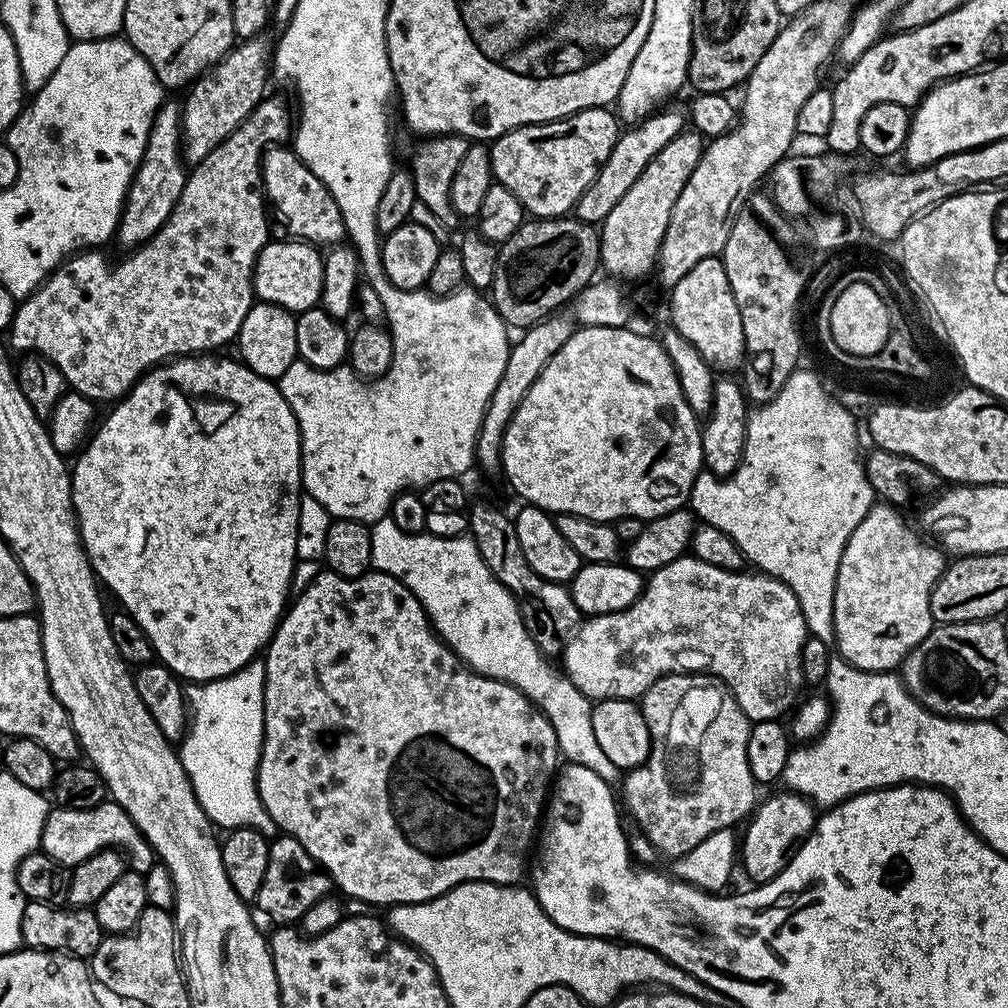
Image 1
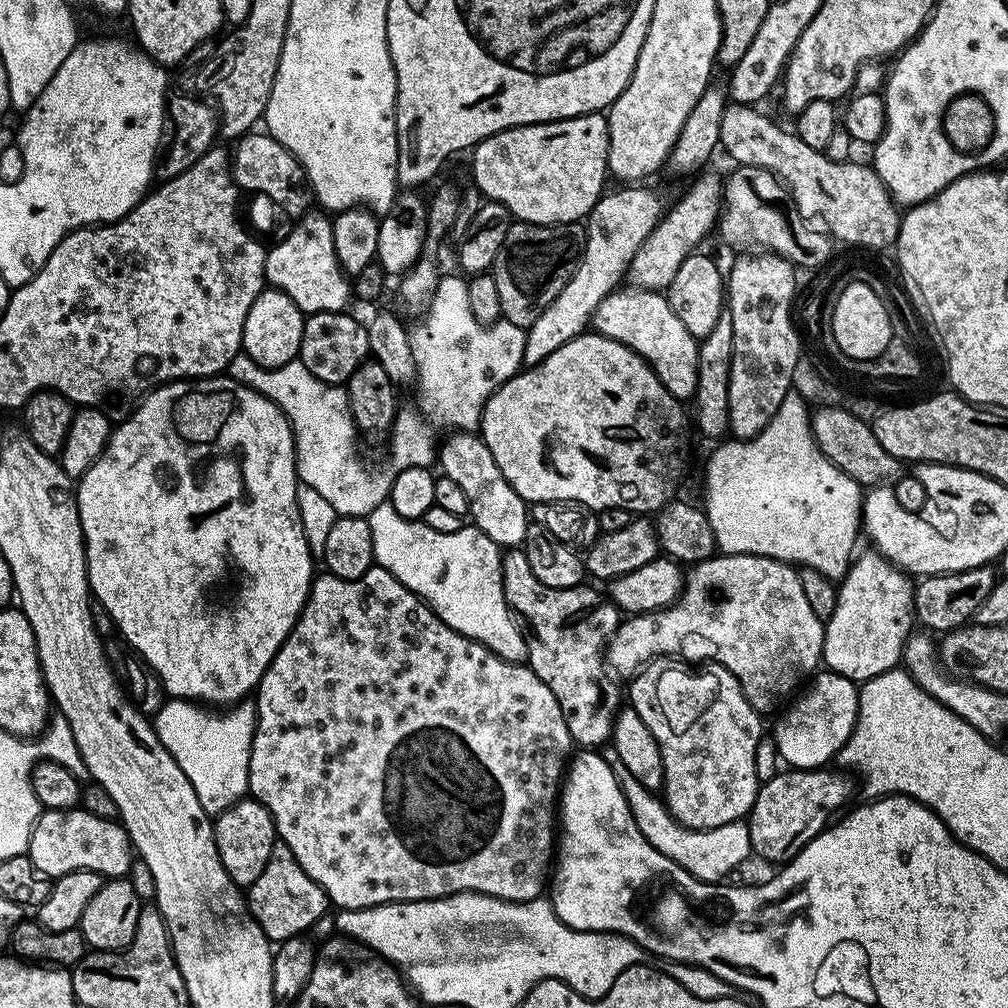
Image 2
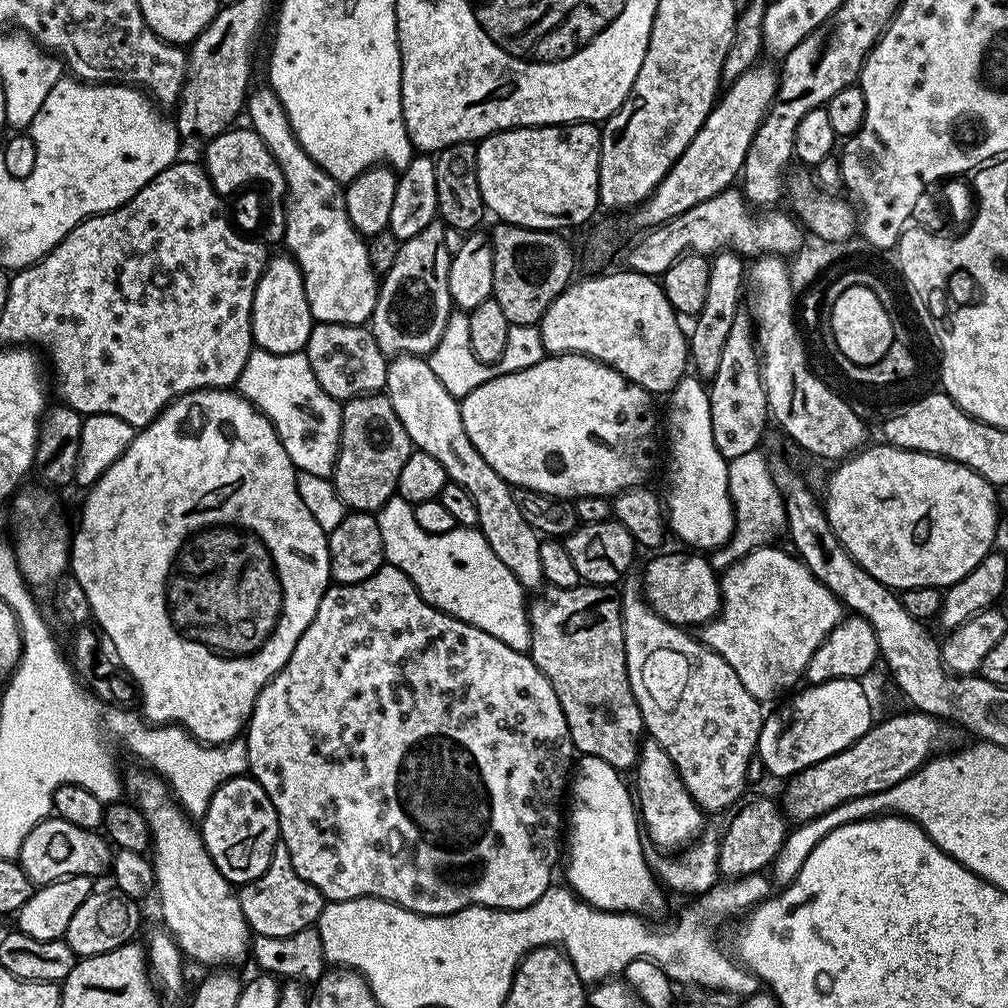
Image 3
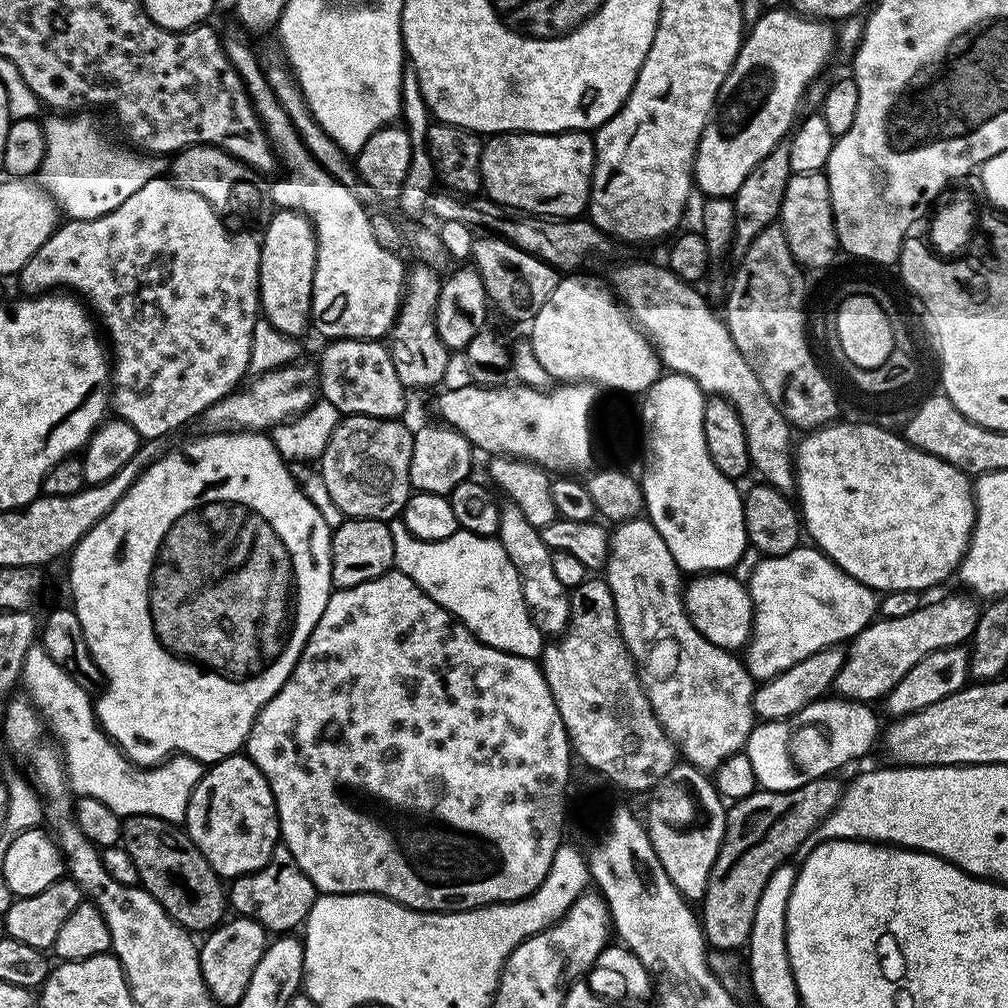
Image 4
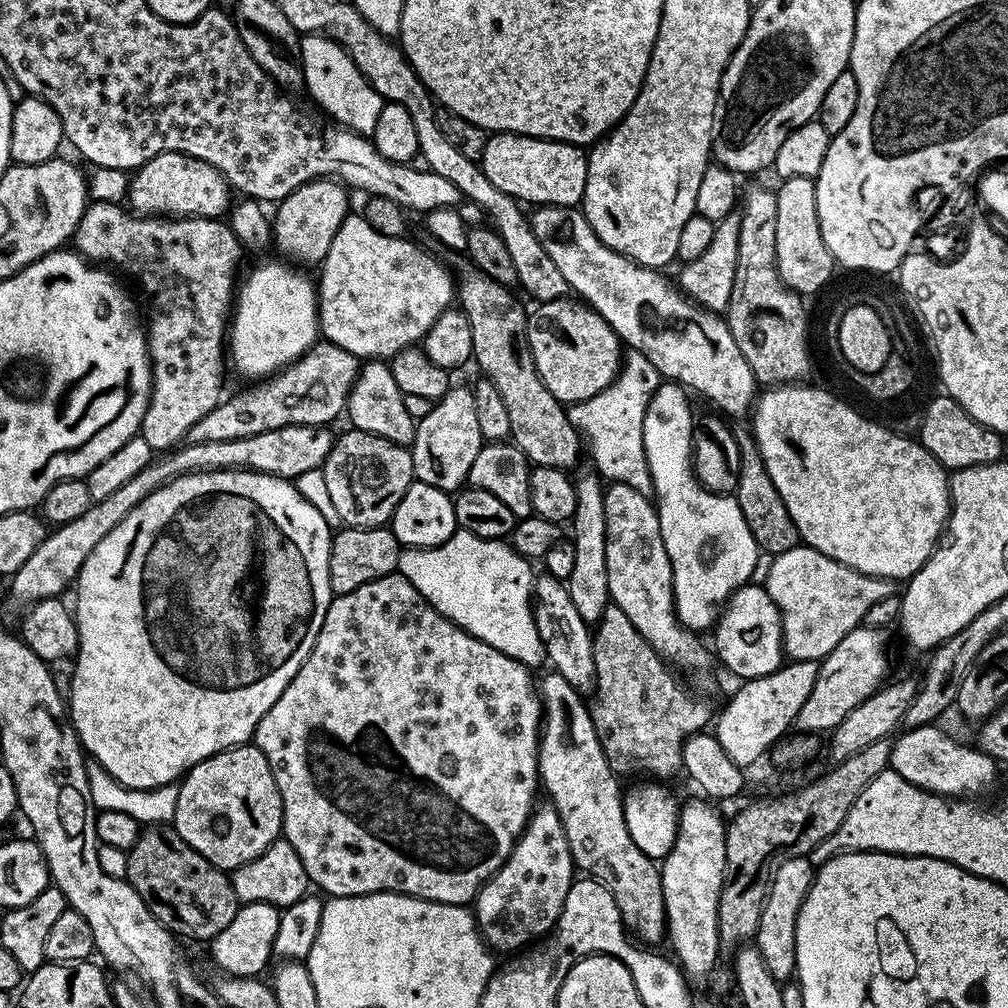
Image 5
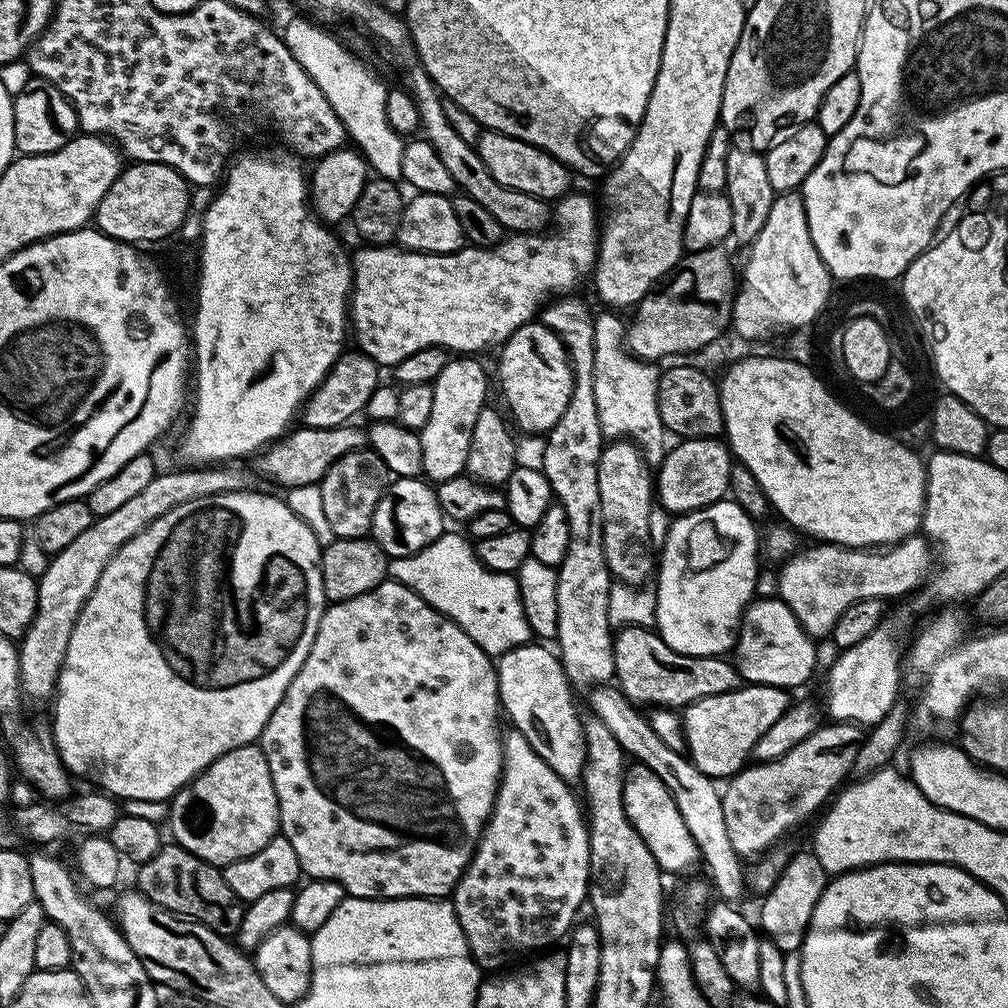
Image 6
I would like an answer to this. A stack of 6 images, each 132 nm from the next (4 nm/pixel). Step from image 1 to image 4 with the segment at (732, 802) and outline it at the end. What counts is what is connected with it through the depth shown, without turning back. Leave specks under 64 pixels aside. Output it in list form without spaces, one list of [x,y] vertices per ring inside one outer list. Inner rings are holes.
[[[627,520],[611,529],[606,579],[614,594],[620,633],[640,674],[640,685],[644,687],[646,698],[664,733],[676,744],[679,755],[695,768],[715,770],[724,760],[743,753],[754,727],[752,675],[748,673],[745,661],[736,657],[739,655],[714,646],[698,634],[690,622],[688,611],[684,609],[680,567],[674,562],[674,554],[670,554],[670,546],[662,542],[662,534],[658,534],[651,520]]]

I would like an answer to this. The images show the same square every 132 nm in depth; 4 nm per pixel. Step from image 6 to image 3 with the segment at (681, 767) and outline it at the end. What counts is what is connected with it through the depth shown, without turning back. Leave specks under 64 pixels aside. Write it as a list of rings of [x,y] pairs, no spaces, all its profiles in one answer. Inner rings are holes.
[[[422,356],[391,357],[383,391],[390,398],[390,406],[394,406],[394,414],[398,414],[398,422],[406,426],[413,449],[430,454],[430,458],[438,458],[449,481],[462,486],[462,490],[474,498],[474,506],[478,506],[478,530],[498,558],[510,567],[526,590],[539,589],[544,582],[541,574],[541,537],[519,513],[512,497],[513,489],[496,473],[494,466],[478,454],[474,442],[470,442],[466,426],[462,426],[460,400],[452,396],[446,386],[442,386],[438,374],[434,374],[427,359]]]

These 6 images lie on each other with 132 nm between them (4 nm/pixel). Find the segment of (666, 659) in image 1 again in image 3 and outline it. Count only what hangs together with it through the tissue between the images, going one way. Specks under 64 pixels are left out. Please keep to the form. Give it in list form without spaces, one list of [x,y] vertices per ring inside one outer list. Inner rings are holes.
[[[765,546],[763,548],[756,548],[752,552],[747,552],[739,562],[730,565],[729,568],[723,569],[722,575],[720,576],[720,612],[713,620],[709,620],[707,624],[703,625],[698,632],[699,639],[707,648],[719,654],[721,658],[732,667],[734,674],[738,674],[738,679],[741,680],[742,686],[746,686],[746,690],[750,690],[752,697],[761,702],[776,700],[783,692],[789,691],[788,693],[791,693],[793,689],[796,688],[794,687],[795,684],[798,682],[801,683],[801,681],[804,680],[804,671],[810,662],[810,658],[814,654],[814,650],[818,650],[818,646],[821,642],[828,639],[828,633],[833,632],[836,625],[839,624],[842,619],[842,603],[839,598],[826,586],[820,584],[803,561],[793,555],[791,551],[788,551],[789,553],[783,552],[780,548],[772,547],[776,546]]]

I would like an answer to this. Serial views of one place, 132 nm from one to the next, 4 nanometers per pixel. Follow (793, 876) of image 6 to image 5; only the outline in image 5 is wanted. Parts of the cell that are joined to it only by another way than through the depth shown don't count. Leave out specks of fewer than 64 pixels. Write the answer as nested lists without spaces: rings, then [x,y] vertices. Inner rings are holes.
[[[795,856],[780,863],[768,885],[768,897],[764,899],[762,922],[758,922],[754,947],[762,954],[766,970],[775,980],[788,982],[796,975],[796,927],[802,902],[812,885],[814,865],[808,856]]]

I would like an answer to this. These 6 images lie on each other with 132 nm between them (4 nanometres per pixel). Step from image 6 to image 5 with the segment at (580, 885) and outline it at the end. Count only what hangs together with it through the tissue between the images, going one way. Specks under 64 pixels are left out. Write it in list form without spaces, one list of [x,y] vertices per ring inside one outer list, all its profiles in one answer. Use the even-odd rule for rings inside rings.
[[[540,806],[533,811],[524,832],[516,840],[503,866],[488,881],[480,885],[480,890],[474,897],[476,926],[480,929],[480,937],[493,953],[519,953],[533,942],[547,936],[562,914],[566,894],[574,879],[574,865],[570,854],[570,842],[566,842],[566,830],[562,826],[562,818],[558,818],[555,807],[547,807]]]

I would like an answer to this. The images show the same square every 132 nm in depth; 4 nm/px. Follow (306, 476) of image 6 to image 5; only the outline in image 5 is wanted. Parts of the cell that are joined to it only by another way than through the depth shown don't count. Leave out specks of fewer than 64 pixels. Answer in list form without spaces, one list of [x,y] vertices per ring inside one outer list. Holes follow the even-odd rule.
[[[295,424],[282,426],[278,430],[266,430],[250,438],[234,438],[230,442],[185,443],[161,455],[148,467],[138,470],[138,474],[130,478],[130,482],[126,482],[126,486],[114,490],[114,494],[109,494],[107,498],[92,503],[90,510],[74,518],[74,522],[53,527],[42,542],[38,542],[34,554],[30,554],[30,558],[26,558],[26,562],[22,562],[22,566],[11,573],[13,606],[20,608],[19,610],[27,610],[39,600],[63,597],[63,592],[75,585],[82,562],[90,558],[90,550],[94,550],[94,546],[98,546],[98,542],[102,542],[102,538],[106,538],[106,534],[110,534],[110,530],[114,530],[114,526],[118,526],[118,522],[122,522],[122,518],[126,518],[126,514],[130,514],[130,510],[134,510],[138,502],[142,502],[163,484],[169,484],[174,478],[185,476],[188,472],[214,472],[217,468],[247,468],[249,472],[261,472],[295,481],[306,470],[314,470],[323,465],[332,449],[332,430],[328,426]]]

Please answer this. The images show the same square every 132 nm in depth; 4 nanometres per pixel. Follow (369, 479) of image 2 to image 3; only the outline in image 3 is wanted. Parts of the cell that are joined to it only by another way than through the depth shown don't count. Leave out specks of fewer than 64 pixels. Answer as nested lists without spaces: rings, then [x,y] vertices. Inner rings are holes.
[[[253,347],[234,388],[272,421],[290,462],[297,470],[331,477],[340,449],[341,405],[318,386],[318,378],[314,378],[314,370],[310,370],[310,362],[303,352],[279,356]]]

